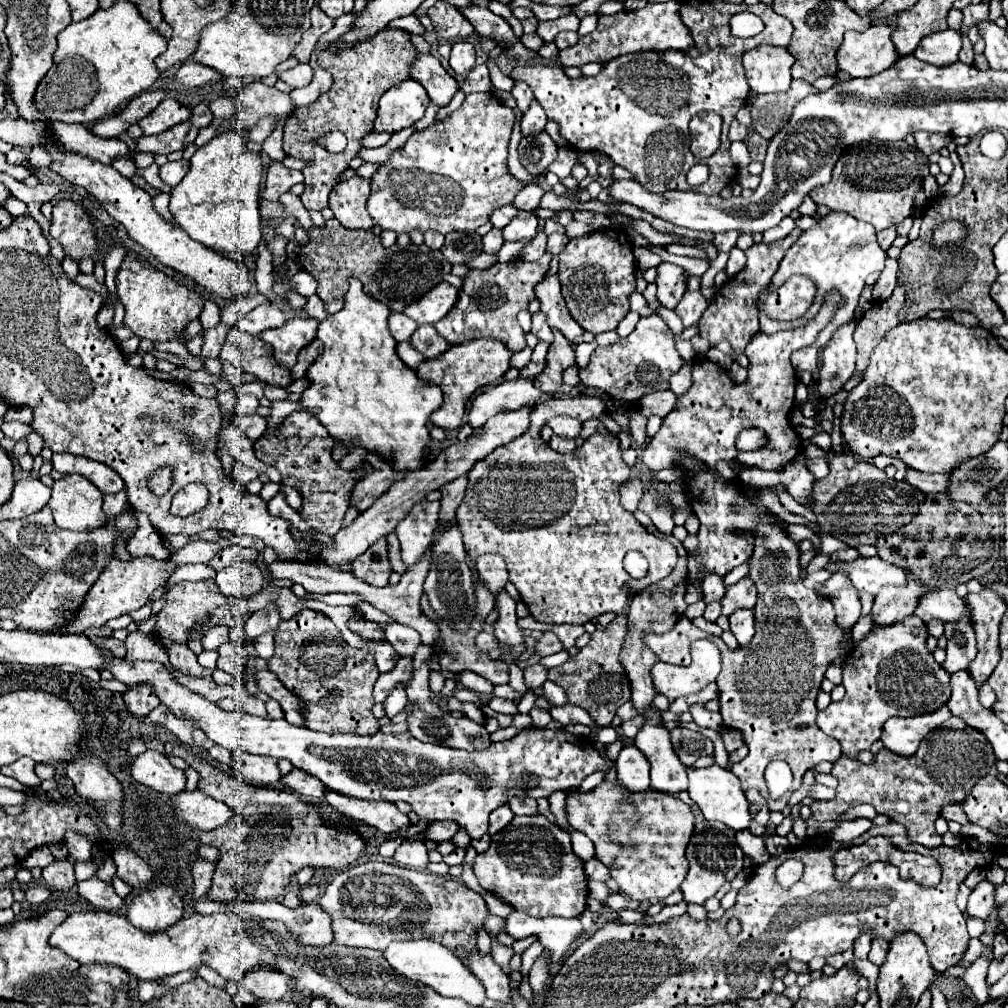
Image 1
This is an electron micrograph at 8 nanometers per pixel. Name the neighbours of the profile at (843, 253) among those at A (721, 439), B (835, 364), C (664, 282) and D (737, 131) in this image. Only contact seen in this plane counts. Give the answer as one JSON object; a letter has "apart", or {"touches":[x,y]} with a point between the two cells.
{"A":{"touches":[805,323]},"B":{"touches":[827,343]},"C":"apart","D":"apart"}

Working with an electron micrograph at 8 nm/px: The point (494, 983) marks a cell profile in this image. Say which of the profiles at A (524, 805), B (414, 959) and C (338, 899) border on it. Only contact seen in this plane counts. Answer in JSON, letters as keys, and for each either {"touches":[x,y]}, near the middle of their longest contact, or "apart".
{"A":"apart","B":{"touches":[477,978]},"C":{"touches":[469,955]}}

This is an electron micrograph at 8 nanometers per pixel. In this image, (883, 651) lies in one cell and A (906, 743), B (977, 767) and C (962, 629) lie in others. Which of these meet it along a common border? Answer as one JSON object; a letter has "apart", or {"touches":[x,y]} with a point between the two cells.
{"A":{"touches":[908,716]},"B":{"touches":[849,757]},"C":{"touches":[945,669]}}

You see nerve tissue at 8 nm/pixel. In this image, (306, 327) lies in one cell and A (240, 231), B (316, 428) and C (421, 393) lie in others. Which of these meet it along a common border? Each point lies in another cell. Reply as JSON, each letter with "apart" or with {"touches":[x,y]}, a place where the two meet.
{"A":"apart","B":"apart","C":{"touches":[316,329]}}

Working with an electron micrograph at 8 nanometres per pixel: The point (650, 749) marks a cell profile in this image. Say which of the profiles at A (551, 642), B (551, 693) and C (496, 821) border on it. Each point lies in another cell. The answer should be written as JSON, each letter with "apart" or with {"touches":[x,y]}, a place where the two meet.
{"A":"apart","B":"apart","C":"apart"}

